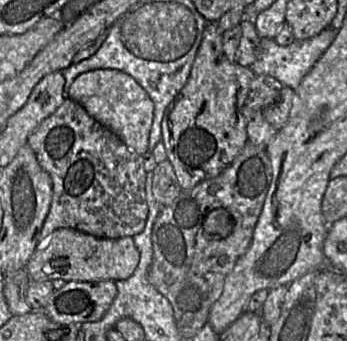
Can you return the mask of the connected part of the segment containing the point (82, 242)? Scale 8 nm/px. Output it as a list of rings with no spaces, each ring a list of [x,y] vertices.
[[[60,228],[37,245],[25,269],[32,282],[125,280],[136,270],[140,254],[132,237],[99,238],[71,228]]]

